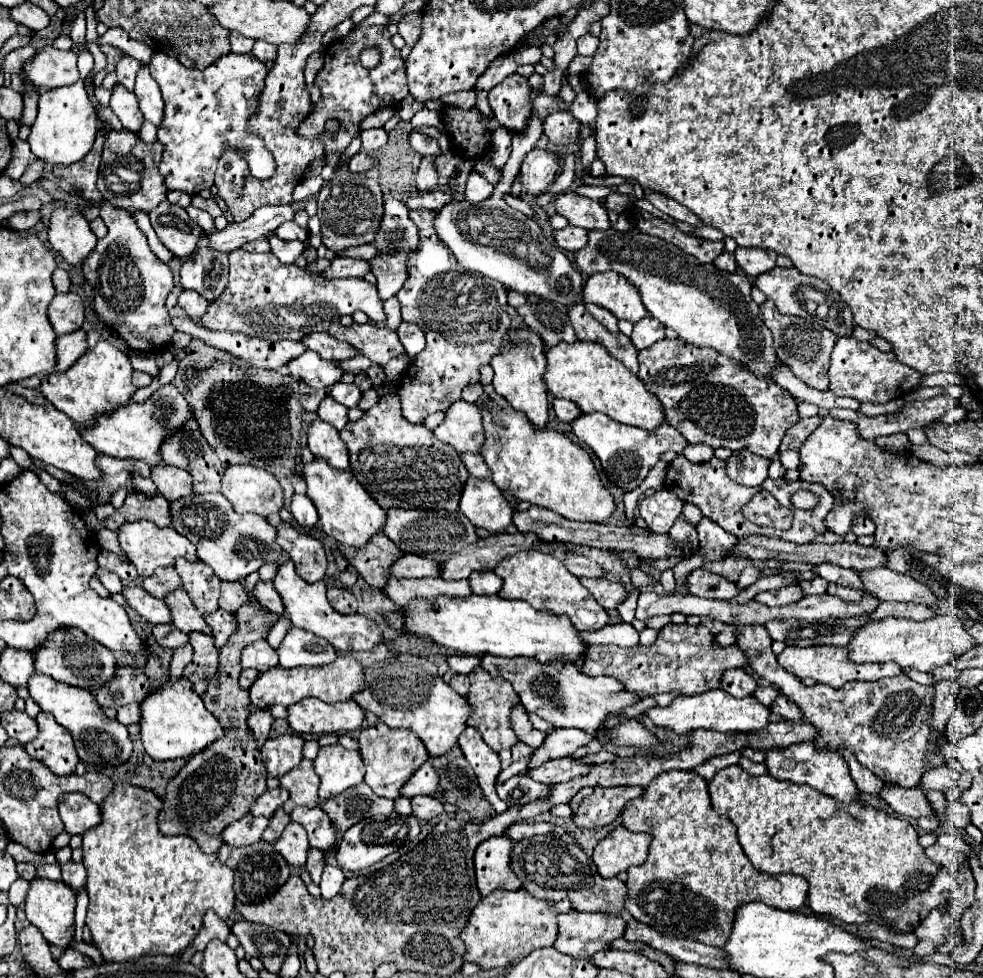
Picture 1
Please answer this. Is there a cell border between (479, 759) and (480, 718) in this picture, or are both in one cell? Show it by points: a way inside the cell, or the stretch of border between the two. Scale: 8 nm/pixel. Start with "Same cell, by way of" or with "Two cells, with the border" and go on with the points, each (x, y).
Two cells, with the border (467, 726), (476, 728), (482, 735), (484, 742), (498, 753)

